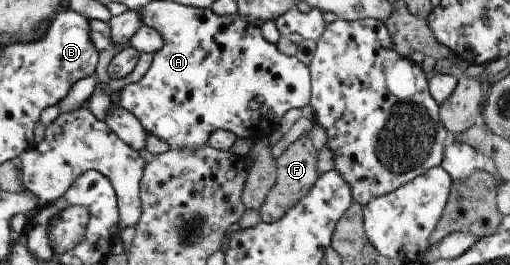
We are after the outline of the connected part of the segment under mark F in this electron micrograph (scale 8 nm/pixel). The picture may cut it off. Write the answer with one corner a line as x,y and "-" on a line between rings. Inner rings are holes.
309,134
299,138
291,143
287,150
279,156
276,162
276,181
263,199
260,212
261,220
264,223
272,223
279,220
289,208
295,206
308,192
309,189
317,182
319,174
317,172
317,155
318,150
315,149

